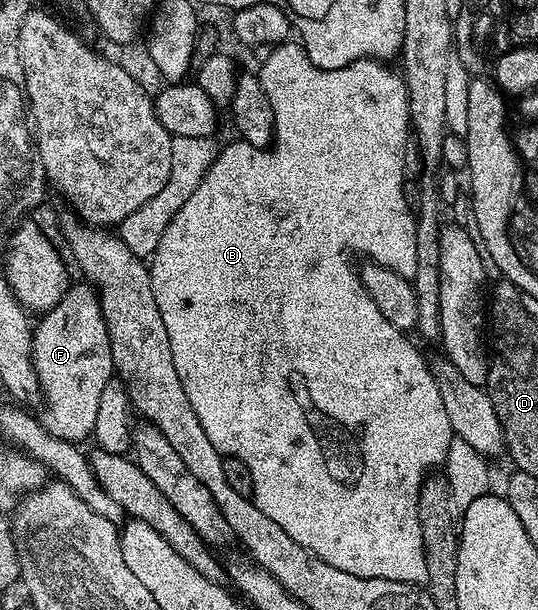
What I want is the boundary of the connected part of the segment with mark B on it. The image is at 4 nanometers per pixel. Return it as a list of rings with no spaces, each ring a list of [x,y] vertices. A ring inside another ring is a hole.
[[[299,43],[275,46],[261,65],[264,66],[258,69],[258,76],[262,91],[266,91],[274,111],[274,136],[270,148],[259,149],[239,139],[233,140],[233,145],[225,149],[223,146],[202,183],[198,183],[194,195],[182,203],[182,211],[178,211],[178,215],[170,219],[170,227],[162,231],[162,239],[158,239],[158,247],[148,265],[154,303],[158,303],[158,311],[162,311],[162,323],[170,339],[170,355],[174,355],[174,371],[178,371],[178,379],[182,379],[186,387],[190,407],[194,407],[194,415],[198,415],[206,439],[210,439],[224,457],[237,457],[250,467],[252,500],[262,515],[274,519],[274,523],[278,523],[294,543],[306,547],[315,557],[330,563],[330,567],[338,567],[338,571],[423,586],[426,582],[426,555],[416,504],[432,461],[444,459],[447,451],[444,445],[436,449],[436,441],[432,441],[432,449],[428,449],[420,437],[412,441],[412,401],[400,401],[400,409],[396,409],[396,401],[392,401],[392,389],[396,389],[396,385],[384,385],[384,397],[388,397],[388,401],[380,401],[380,381],[396,381],[396,377],[380,377],[380,329],[384,329],[386,319],[382,319],[382,311],[378,311],[374,299],[364,292],[360,274],[354,265],[352,269],[350,261],[354,255],[364,255],[364,258],[402,277],[410,279],[416,273],[416,219],[404,195],[406,149],[410,147],[411,132],[404,78],[397,70],[395,73],[388,69],[392,67],[387,64],[371,59],[355,61],[341,69],[319,69],[310,63]]]

